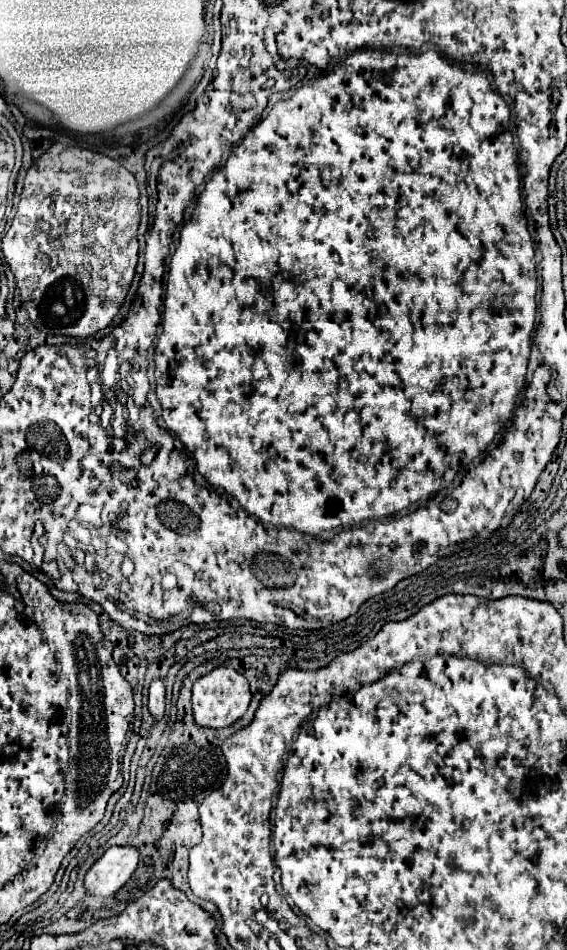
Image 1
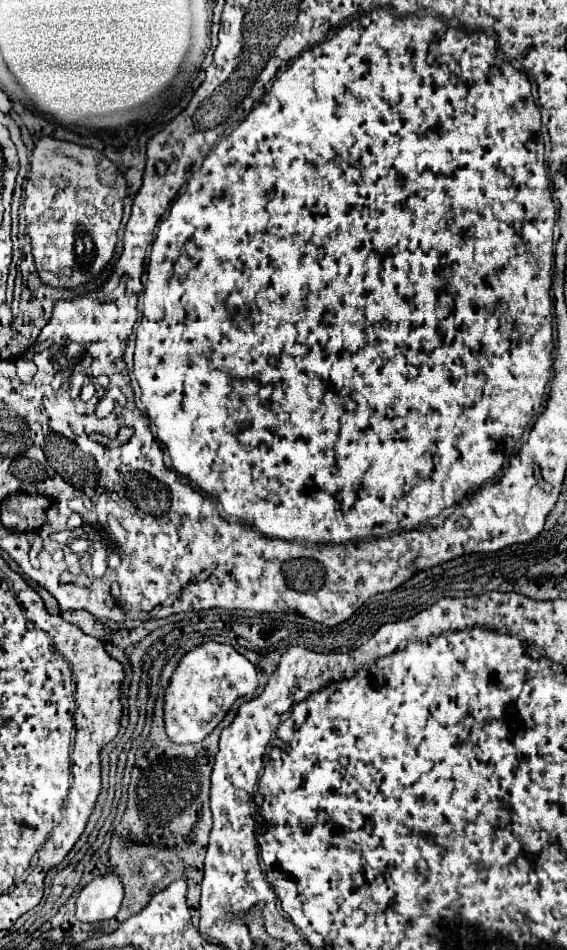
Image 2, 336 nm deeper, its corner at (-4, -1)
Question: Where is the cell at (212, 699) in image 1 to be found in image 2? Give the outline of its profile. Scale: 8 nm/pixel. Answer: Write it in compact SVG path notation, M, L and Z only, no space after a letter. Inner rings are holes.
M205 642L193 648L181 658L165 694L165 730L169 740L177 744L201 742L223 720L233 702L245 694L255 692L255 688L255 666L233 646Z

